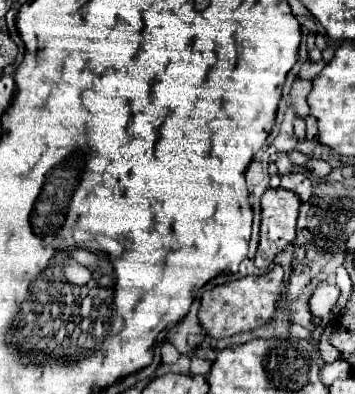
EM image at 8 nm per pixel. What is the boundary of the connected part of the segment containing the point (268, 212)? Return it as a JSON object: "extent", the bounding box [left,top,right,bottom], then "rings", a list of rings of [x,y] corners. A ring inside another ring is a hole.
{"extent":[254,188,300,268],"rings":[[[268,188],[262,196],[260,246],[254,258],[256,268],[268,268],[278,252],[296,238],[296,218],[300,210],[298,194],[284,188]]]}

